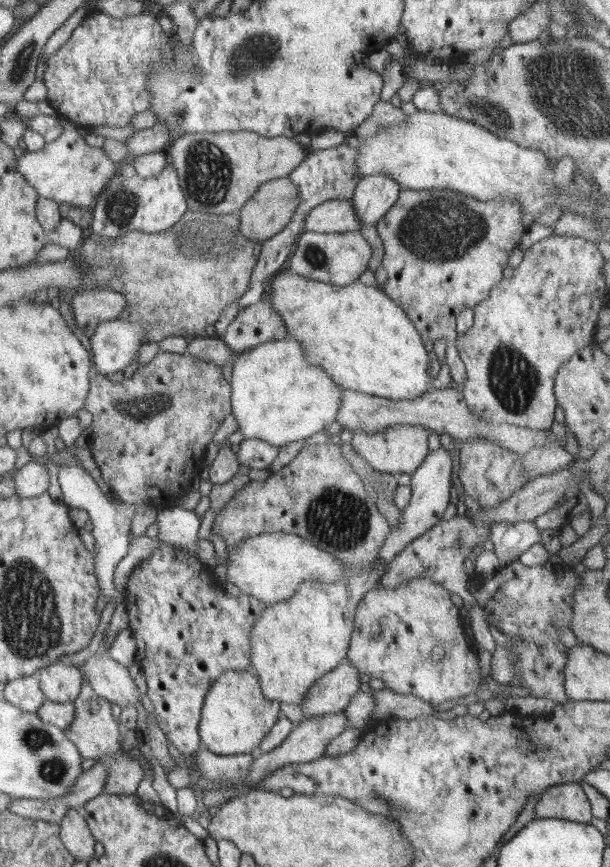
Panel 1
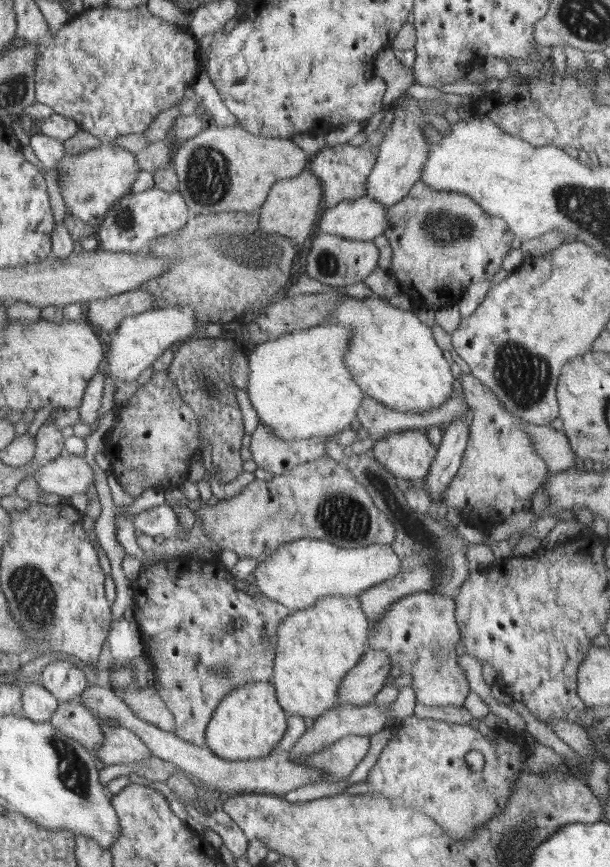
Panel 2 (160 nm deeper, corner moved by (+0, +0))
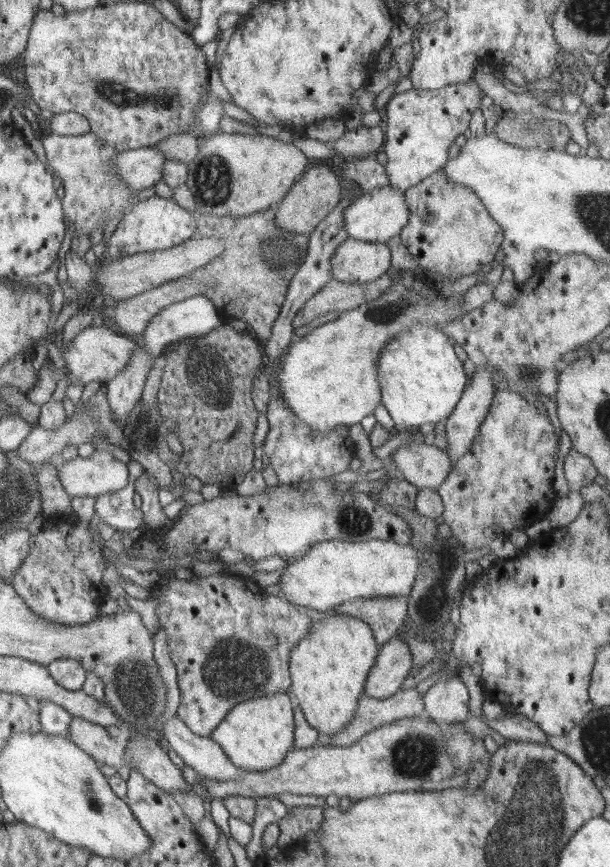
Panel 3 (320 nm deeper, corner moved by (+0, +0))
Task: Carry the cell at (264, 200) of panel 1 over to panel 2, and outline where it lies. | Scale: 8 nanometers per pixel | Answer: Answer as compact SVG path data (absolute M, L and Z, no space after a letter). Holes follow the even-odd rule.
M310 170L302 171L294 178L279 180L272 185L265 203L258 210L259 228L266 233L282 234L296 244L302 244L312 236L313 229L318 224L318 216L323 189L319 178Z

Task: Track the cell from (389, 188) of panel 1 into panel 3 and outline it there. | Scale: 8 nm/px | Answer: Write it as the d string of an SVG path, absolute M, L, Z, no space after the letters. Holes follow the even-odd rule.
M471 79L436 90L422 90L412 87L408 91L395 94L385 106L388 120L386 120L385 143L382 146L388 157L385 169L390 179L390 188L405 192L411 186L418 184L445 166L449 161L448 148L452 146L452 142L459 134L468 135L472 113L474 110L480 109L480 103L484 96L480 86Z

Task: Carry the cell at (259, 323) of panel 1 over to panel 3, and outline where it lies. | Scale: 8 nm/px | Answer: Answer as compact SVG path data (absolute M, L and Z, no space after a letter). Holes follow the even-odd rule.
M392 271L368 283L347 283L336 279L331 281L308 299L301 310L294 316L294 328L309 324L316 317L328 312L342 313L359 308L362 304L381 297L383 290L394 286Z

